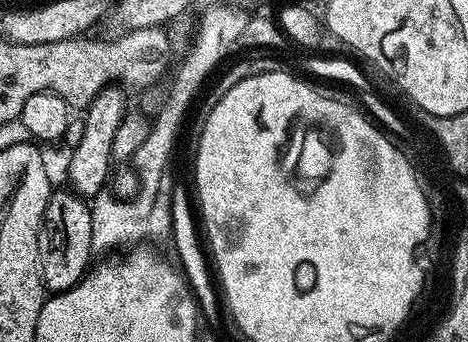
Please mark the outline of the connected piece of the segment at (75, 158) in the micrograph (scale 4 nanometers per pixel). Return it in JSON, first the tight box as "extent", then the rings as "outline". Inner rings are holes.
{"extent":[68,87,127,199],"outline":[[[110,87],[99,91],[99,95],[84,110],[85,126],[81,129],[81,138],[69,157],[69,182],[68,188],[78,197],[92,199],[106,188],[111,177],[109,168],[115,165],[113,156],[113,144],[115,143],[115,131],[119,131],[121,122],[127,116],[125,110],[126,90],[121,87]]]}

